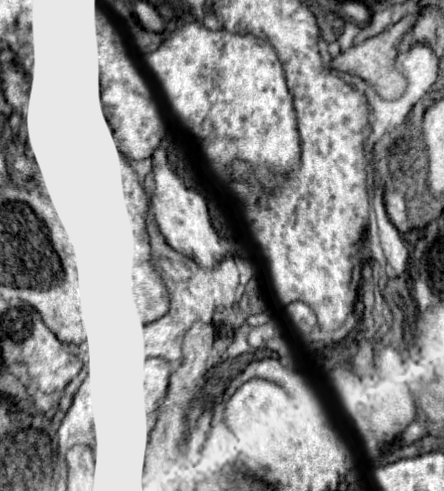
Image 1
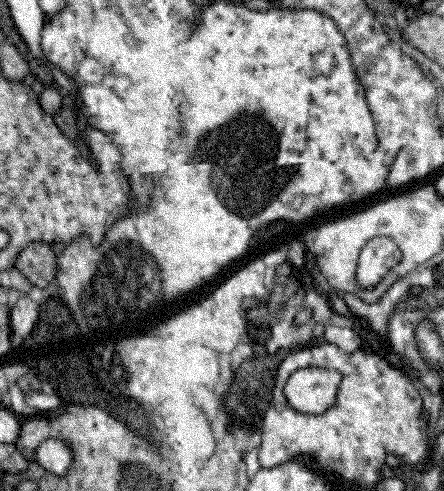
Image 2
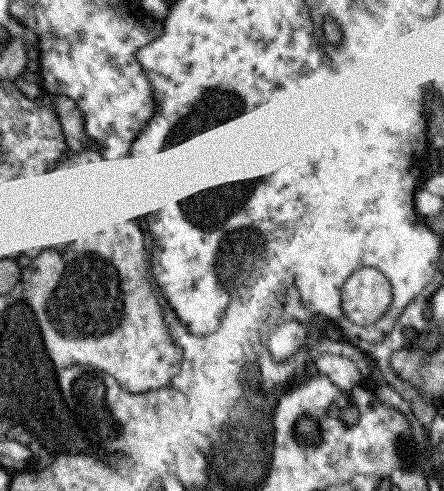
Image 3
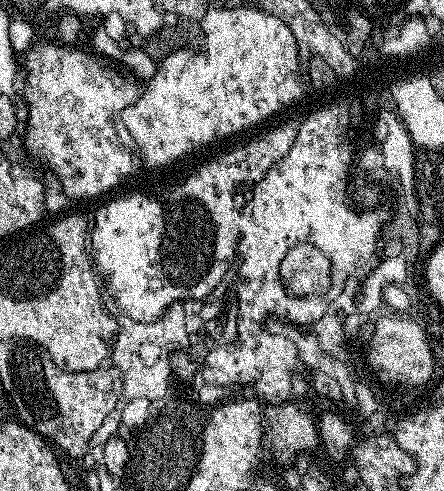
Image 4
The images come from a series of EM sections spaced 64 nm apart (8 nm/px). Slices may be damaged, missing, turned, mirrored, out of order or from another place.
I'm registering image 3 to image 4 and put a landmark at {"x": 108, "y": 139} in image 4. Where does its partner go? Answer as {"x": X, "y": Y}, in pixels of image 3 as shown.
{"x": 122, "y": 77}

